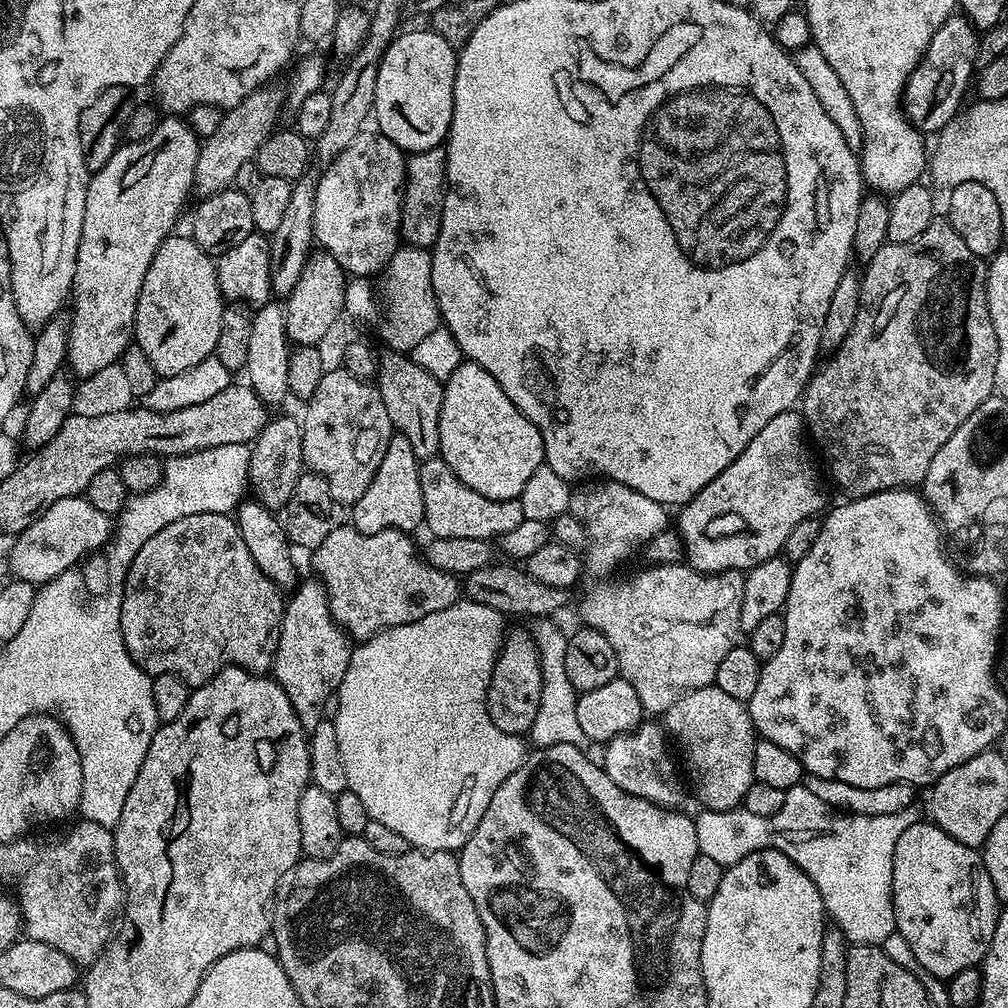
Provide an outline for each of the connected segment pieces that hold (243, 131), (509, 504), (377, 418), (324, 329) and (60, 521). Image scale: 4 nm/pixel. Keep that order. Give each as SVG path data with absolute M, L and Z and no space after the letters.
M269 90L251 92L236 108L229 108L223 113L217 130L210 137L203 137L195 163L193 193L203 198L215 192L223 192L225 188L235 185L238 169L246 162L256 159L258 146L267 136L272 135L277 127L276 114L282 106L282 96Z
M439 455L420 461L420 481L422 482L422 506L424 507L423 527L429 528L431 535L444 538L478 538L489 542L505 536L525 520L522 502L515 500L495 500L470 490L450 470L450 466Z
M343 367L325 371L318 390L303 405L301 436L303 463L307 471L317 472L330 486L330 494L337 505L351 506L366 494L366 486L386 454L386 446L394 434L386 402L382 402L380 389L375 383L354 378Z
M316 250L305 262L301 277L292 292L286 298L283 309L285 318L285 334L293 345L319 345L320 339L336 324L336 319L345 311L344 293L346 273L332 255L323 250Z
M81 495L62 498L45 508L26 527L12 546L8 558L11 577L42 586L58 574L73 569L84 554L101 549L112 535L111 517L100 512Z

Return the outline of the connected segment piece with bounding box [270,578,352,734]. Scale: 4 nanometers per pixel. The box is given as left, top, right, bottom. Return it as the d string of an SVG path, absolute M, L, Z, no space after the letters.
M311 579L305 584L304 581L297 583L287 597L284 617L280 623L280 637L270 669L276 683L282 686L286 698L290 698L294 714L308 734L321 726L325 699L339 688L352 657L349 637L330 614L328 595L324 593L323 584L319 579Z

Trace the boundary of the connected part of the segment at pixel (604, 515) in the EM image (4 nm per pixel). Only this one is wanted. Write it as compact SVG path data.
M607 478L585 483L577 487L569 498L571 515L577 516L588 531L589 545L582 560L582 572L585 577L600 580L592 584L584 592L580 600L580 616L587 627L598 630L614 646L614 654L618 658L619 675L634 690L638 690L638 698L642 702L645 713L663 714L680 696L698 687L715 685L718 666L722 658L737 647L741 639L740 611L742 610L742 590L745 573L740 570L730 572L699 572L697 568L683 564L657 564L648 566L645 572L624 580L621 584L611 584L604 580L631 552L645 547L663 528L669 527L670 520L665 505L654 502L654 498L646 498L646 494L638 494L638 490L630 490L630 486L622 486L622 482L614 482Z

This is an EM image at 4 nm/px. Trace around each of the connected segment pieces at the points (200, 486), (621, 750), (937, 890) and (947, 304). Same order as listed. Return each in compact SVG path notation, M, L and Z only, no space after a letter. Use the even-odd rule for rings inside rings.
M241 444L239 448L220 446L220 452L209 452L202 449L204 456L195 452L186 453L188 460L181 456L169 456L162 464L162 479L155 488L131 497L132 512L140 512L140 520L123 520L115 529L120 533L120 552L124 548L142 550L146 542L162 526L174 522L172 516L186 518L184 512L202 514L200 508L226 508L231 513L241 503L243 492L249 491L248 477L244 468L250 470L251 447Z
M641 723L639 728L625 736L615 736L607 741L605 748L608 749L604 752L602 767L613 785L622 789L625 794L648 800L654 806L672 806L675 805L680 780L676 777L676 768L672 765L671 754L668 753L670 744L666 739L665 729L659 723L648 723Z
M915 824L902 833L902 838L898 838L892 867L892 905L896 915L896 931L906 938L914 957L930 974L951 978L962 970L977 967L988 953L998 915L998 901L990 874L986 874L986 866L977 849L950 838L950 834L943 832L936 824Z
M937 218L930 222L930 232L936 234L936 244L942 240L942 258L950 264L956 262L956 276L952 276L952 284L867 284L860 281L860 309L858 318L854 318L854 326L850 326L850 334L846 334L846 342L831 357L832 360L824 369L821 367L813 379L808 381L802 397L802 415L806 421L807 431L812 432L818 447L824 451L824 460L836 479L836 484L845 492L845 497L869 496L875 492L891 492L893 490L912 490L923 485L926 470L930 470L930 462L934 462L934 454L942 450L946 438L982 406L996 392L996 367L998 366L998 338L994 334L994 322L990 318L990 306L986 298L988 270L985 261L975 256L958 238L954 226L947 219Z

